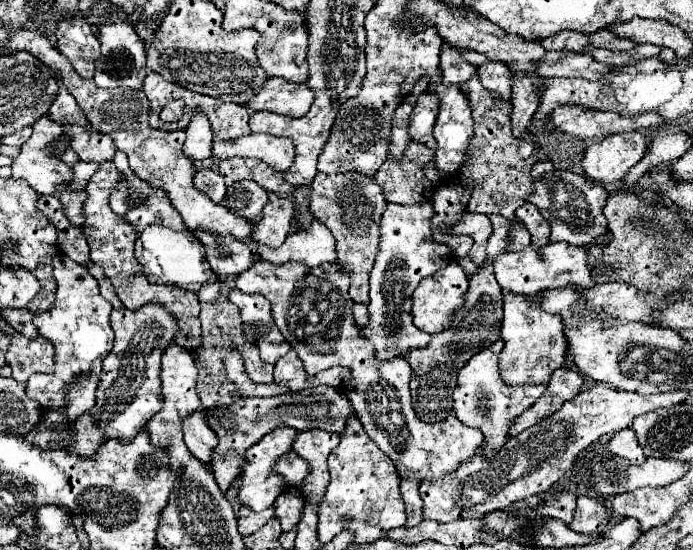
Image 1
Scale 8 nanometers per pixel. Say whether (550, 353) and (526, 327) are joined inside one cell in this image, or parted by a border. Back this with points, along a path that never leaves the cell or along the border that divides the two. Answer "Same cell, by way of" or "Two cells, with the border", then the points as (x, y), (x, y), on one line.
Same cell, by way of (538, 341)

